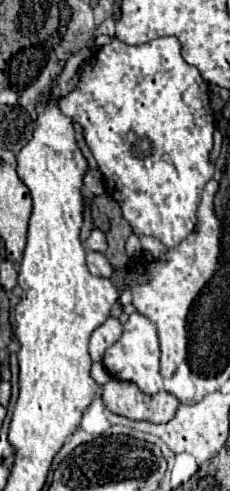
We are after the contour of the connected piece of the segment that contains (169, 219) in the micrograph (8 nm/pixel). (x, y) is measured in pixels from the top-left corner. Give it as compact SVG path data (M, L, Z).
M114 37L94 53L78 87L60 99L60 111L82 125L86 145L98 161L106 187L122 207L132 231L136 235L152 235L168 247L176 247L194 229L202 191L214 175L214 165L208 159L214 133L208 87L200 71L188 65L180 51L182 45L176 37L160 37L136 47Z

